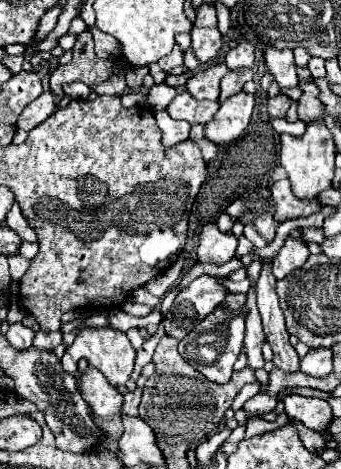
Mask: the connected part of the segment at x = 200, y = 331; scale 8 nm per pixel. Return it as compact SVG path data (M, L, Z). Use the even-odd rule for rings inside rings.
M223 305L215 307L187 337L179 341L179 355L187 359L199 373L203 373L213 383L227 383L233 373L233 363L239 357L243 347L245 333L245 317L231 317L231 313L223 313Z

